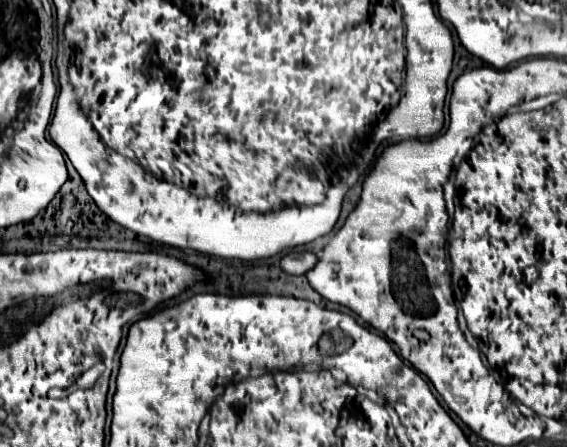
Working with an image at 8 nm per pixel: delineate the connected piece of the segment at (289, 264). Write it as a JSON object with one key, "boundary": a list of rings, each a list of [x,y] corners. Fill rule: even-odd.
{"boundary":[[[289,252],[283,260],[281,260],[281,268],[287,272],[287,274],[293,274],[293,276],[301,276],[301,274],[307,274],[307,270],[311,270],[311,266],[315,266],[317,262],[317,254],[313,252]]]}

